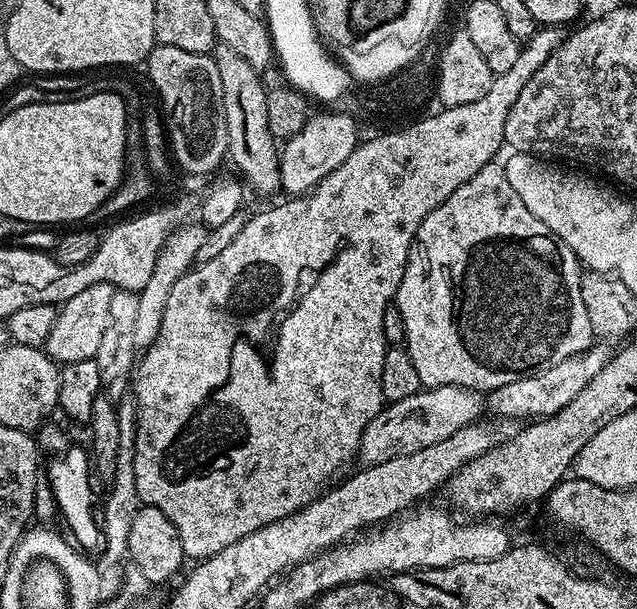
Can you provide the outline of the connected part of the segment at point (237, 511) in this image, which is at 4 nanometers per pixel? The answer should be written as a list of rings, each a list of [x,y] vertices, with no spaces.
[[[544,25],[536,28],[535,34],[529,40],[522,42],[517,63],[513,63],[513,67],[509,67],[509,71],[494,74],[491,78],[489,91],[485,95],[481,95],[481,99],[476,99],[474,103],[461,103],[460,105],[449,105],[440,108],[440,113],[435,113],[432,117],[423,117],[420,121],[405,126],[404,129],[395,129],[392,133],[383,133],[380,137],[369,138],[368,141],[367,138],[360,140],[357,148],[353,151],[353,155],[349,155],[349,159],[345,159],[345,163],[341,163],[341,167],[337,167],[332,173],[325,175],[325,179],[321,179],[321,183],[316,185],[310,193],[305,193],[302,197],[291,197],[287,199],[284,205],[279,205],[276,209],[267,209],[264,213],[254,214],[252,212],[247,218],[241,235],[237,235],[237,239],[233,239],[233,243],[229,243],[229,247],[225,247],[225,251],[221,251],[221,255],[209,259],[209,263],[195,265],[188,269],[185,276],[177,279],[177,283],[173,283],[173,292],[169,294],[169,303],[165,303],[165,319],[161,319],[161,331],[157,331],[155,342],[138,358],[137,368],[133,374],[135,482],[137,483],[137,495],[140,502],[149,507],[157,507],[157,511],[162,511],[165,519],[169,519],[169,523],[173,523],[173,527],[177,527],[177,535],[181,535],[184,558],[191,559],[191,557],[195,557],[194,559],[202,559],[212,557],[221,551],[225,551],[225,547],[237,543],[237,539],[245,539],[245,535],[265,527],[269,523],[277,523],[277,519],[285,519],[289,515],[293,515],[298,509],[302,509],[304,505],[308,505],[310,501],[315,500],[320,493],[324,492],[329,485],[327,480],[350,457],[354,458],[358,454],[361,435],[365,431],[365,427],[369,427],[369,423],[382,411],[385,404],[382,395],[382,368],[389,348],[389,342],[385,339],[385,331],[383,330],[385,307],[394,302],[395,293],[401,287],[401,279],[405,275],[405,267],[407,266],[407,252],[411,250],[411,244],[415,242],[417,227],[421,227],[421,223],[434,209],[441,207],[441,203],[445,203],[445,199],[449,199],[449,195],[453,195],[453,191],[457,191],[457,187],[461,187],[461,183],[469,183],[469,179],[473,179],[473,175],[477,175],[477,171],[481,171],[481,167],[492,164],[498,158],[495,156],[498,155],[499,148],[504,148],[505,145],[503,139],[505,135],[505,119],[509,119],[509,111],[513,107],[513,103],[517,103],[517,95],[521,95],[525,83],[529,83],[529,79],[533,79],[533,75],[537,75],[541,63],[545,63],[545,59],[549,59],[549,55],[553,55],[555,48],[563,42],[564,36],[564,30],[554,25]]]

